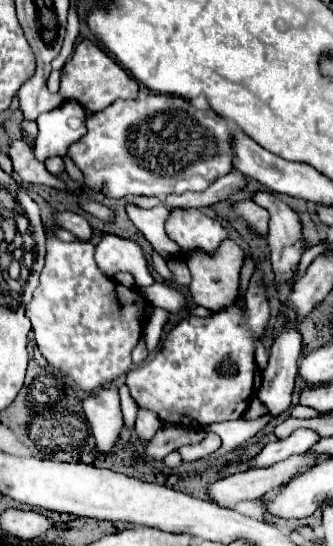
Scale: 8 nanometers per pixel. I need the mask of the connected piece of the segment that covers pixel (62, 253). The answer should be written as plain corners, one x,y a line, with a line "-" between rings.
56,237
46,239
46,261
40,273
40,285
34,291
32,301
26,305
26,317
32,323
34,339
42,357
48,365
70,377
78,389
94,393
100,387
112,385
122,373
132,369
130,353
140,341
148,309
150,303
136,291
136,287
126,287
104,275
94,261
94,245
90,241
74,239
64,243

